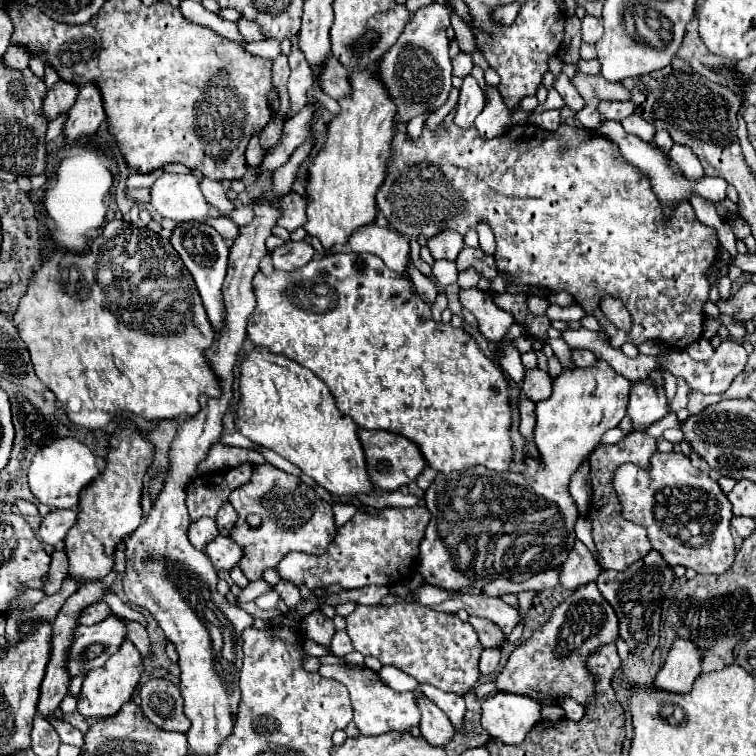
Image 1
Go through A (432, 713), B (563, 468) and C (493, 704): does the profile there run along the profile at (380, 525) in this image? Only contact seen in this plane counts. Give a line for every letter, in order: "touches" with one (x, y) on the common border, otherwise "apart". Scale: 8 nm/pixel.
A: apart
B: touches (422, 535)
C: apart

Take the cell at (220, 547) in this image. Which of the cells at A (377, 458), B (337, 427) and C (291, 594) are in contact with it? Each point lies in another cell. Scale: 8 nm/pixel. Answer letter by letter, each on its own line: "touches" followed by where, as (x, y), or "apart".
A: apart
B: apart
C: apart

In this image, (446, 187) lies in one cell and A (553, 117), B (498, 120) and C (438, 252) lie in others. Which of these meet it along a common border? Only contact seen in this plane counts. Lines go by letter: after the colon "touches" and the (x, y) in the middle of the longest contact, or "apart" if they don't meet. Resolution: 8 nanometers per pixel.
A: touches (545, 128)
B: touches (491, 138)
C: touches (444, 231)

